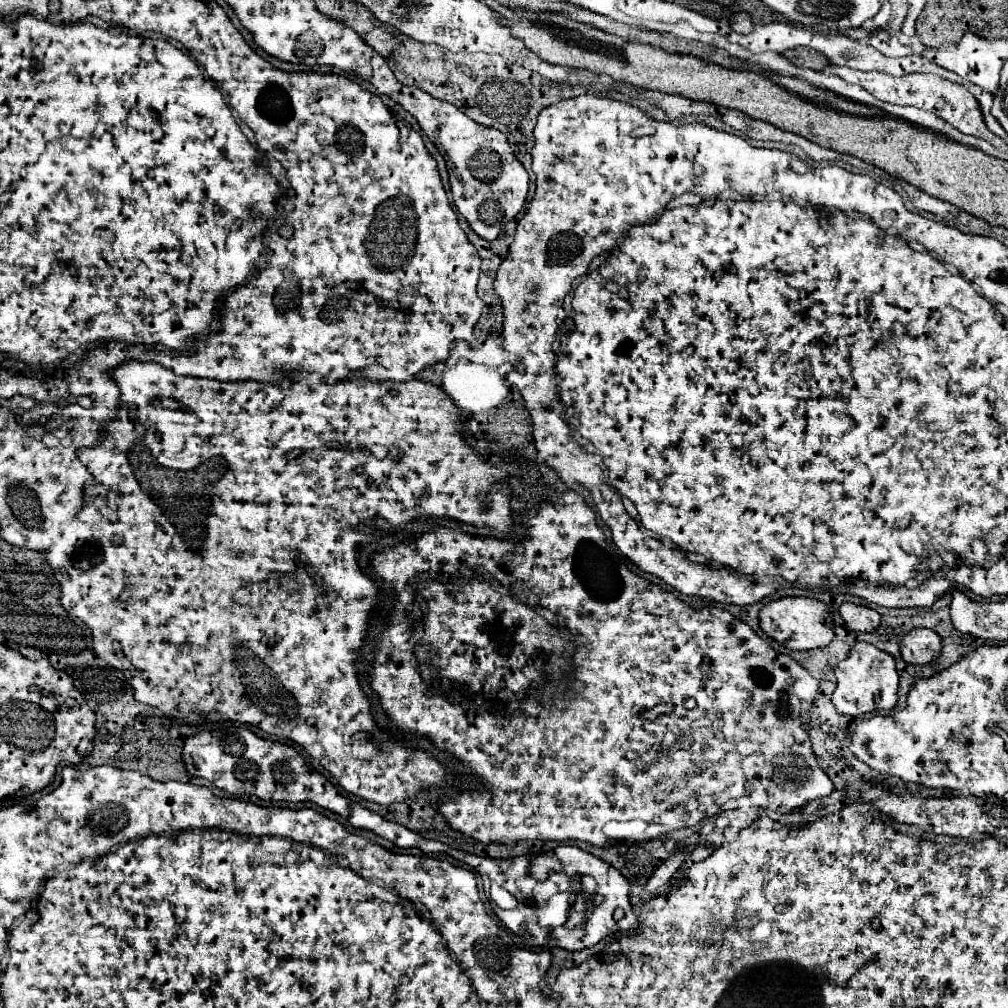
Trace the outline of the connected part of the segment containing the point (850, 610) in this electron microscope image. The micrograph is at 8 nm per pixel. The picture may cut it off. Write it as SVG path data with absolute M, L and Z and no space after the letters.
M845 603L839 609L845 625L851 631L857 633L865 633L865 631L875 631L879 627L881 615L869 607L861 607L861 605L853 605L853 603Z

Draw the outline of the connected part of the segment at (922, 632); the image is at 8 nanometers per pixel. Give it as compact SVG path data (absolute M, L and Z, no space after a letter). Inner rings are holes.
M915 629L903 637L901 655L905 663L925 665L941 655L941 637L931 629Z

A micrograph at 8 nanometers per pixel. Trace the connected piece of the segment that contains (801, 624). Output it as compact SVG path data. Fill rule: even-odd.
M783 597L767 603L759 613L759 625L771 639L793 651L809 651L825 647L835 637L833 631L835 625L829 607L817 599L807 599L807 597Z

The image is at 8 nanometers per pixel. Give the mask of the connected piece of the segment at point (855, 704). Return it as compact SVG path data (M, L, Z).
M857 643L853 653L849 653L849 657L835 669L835 675L837 689L833 691L831 701L841 715L859 717L871 711L891 711L897 703L899 675L895 669L895 659L871 643Z

